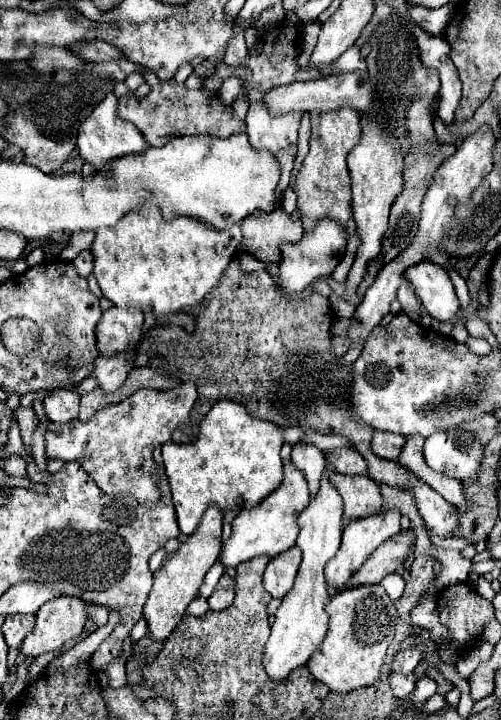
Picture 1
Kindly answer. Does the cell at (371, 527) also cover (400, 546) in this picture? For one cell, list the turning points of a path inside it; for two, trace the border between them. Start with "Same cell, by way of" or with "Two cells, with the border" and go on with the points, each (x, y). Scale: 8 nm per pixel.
Two cells, with the border (344, 587), (363, 566), (363, 563), (375, 552), (375, 549), (378, 549), (379, 545), (382, 545), (385, 541), (398, 536), (402, 529)

